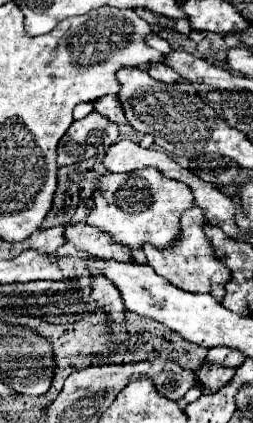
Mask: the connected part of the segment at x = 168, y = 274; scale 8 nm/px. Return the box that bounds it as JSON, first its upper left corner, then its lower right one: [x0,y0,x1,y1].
[143,206,231,300]

